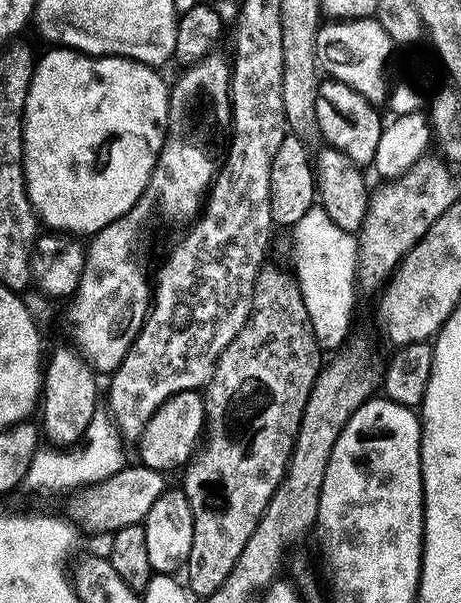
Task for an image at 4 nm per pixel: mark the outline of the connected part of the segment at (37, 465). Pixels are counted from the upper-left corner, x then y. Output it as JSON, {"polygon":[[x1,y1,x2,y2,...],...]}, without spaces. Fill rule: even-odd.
{"polygon":[[101,410,99,412,99,420,93,418,93,422,89,426,91,440,82,437,81,443,78,446,68,447,66,450,51,450,55,452,43,452,44,450,36,451,34,460,29,465,29,476,35,484,43,492,71,492,74,488,87,488,104,484,110,480,112,476,119,473,119,444,124,439,119,435,119,428,115,421,111,418,110,411]]}

